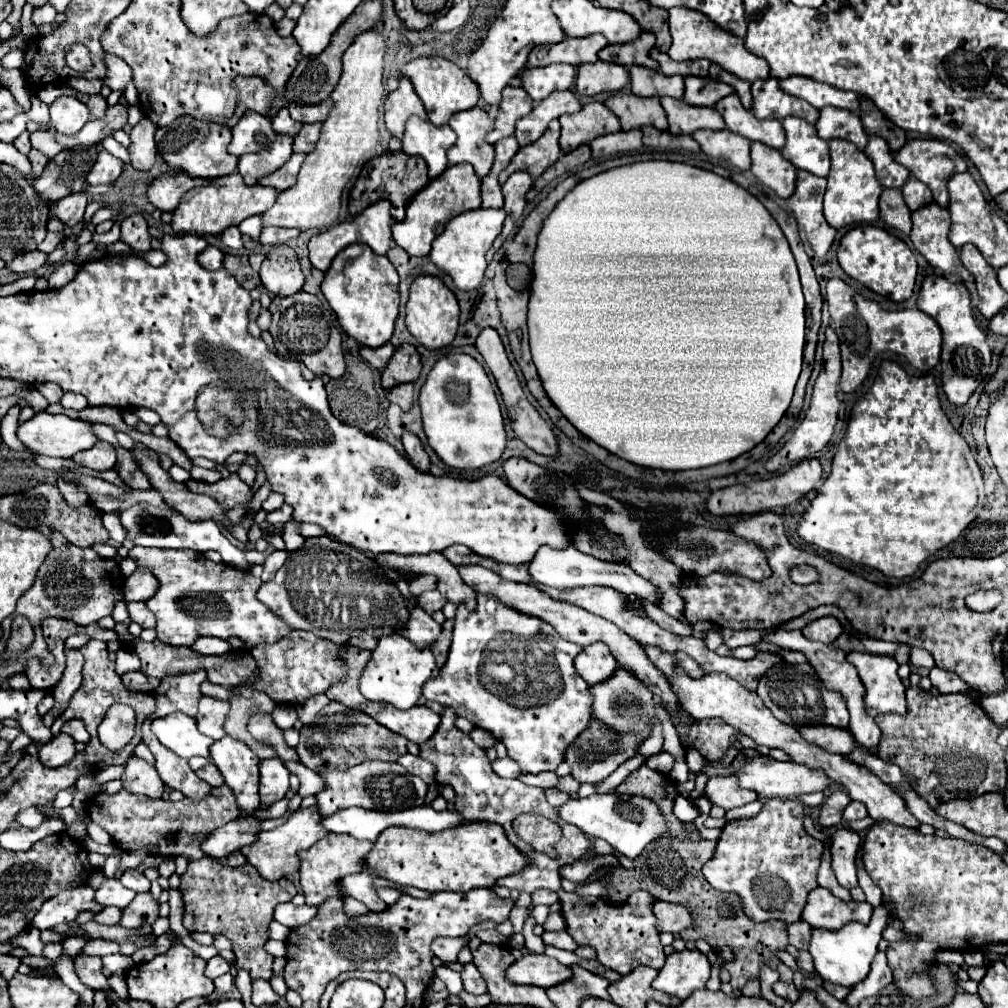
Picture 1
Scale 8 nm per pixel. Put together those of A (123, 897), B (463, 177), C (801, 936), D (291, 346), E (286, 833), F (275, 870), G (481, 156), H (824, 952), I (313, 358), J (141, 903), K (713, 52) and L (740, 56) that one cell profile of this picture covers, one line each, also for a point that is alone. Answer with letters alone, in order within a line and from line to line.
A
B
C
D I
E F
G
H
J
K L

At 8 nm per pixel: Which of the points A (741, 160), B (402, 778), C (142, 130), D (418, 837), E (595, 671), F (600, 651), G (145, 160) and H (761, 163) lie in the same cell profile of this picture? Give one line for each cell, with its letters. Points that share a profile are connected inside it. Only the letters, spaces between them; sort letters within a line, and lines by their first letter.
A
B
C G
D
E F
H

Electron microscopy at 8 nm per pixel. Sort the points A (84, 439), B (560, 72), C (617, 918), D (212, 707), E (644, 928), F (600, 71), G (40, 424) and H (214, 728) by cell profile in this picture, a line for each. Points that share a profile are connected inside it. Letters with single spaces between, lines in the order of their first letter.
A G
B
C E
D H
F

